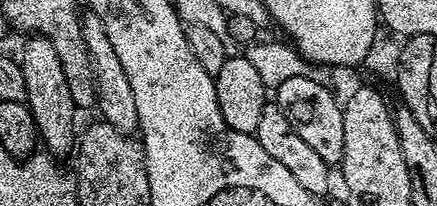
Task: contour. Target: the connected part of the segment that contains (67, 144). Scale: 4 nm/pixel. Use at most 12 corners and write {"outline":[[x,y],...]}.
{"outline":[[29,35],[18,55],[41,145],[73,151],[78,109],[58,50]]}

